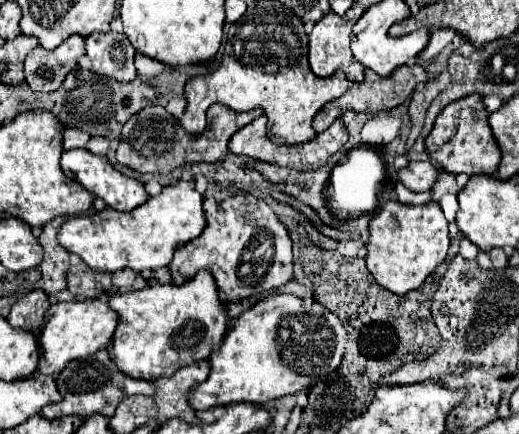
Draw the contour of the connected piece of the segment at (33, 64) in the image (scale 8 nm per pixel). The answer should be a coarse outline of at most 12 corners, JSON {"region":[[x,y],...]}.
{"region":[[82,36],[26,58],[26,84],[54,92],[86,52]]}

